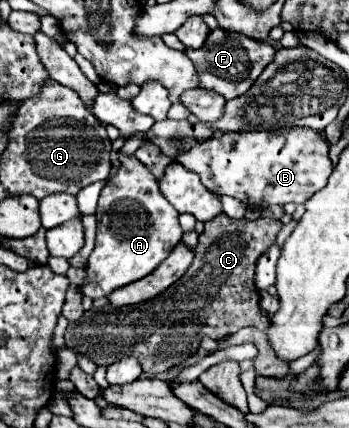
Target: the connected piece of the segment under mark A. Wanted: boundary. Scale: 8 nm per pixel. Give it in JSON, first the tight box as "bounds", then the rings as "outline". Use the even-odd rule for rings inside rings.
{"bounds":[81,154,183,300],"outline":[[[119,154],[119,170],[101,190],[95,218],[97,240],[87,262],[89,280],[81,286],[81,292],[93,300],[109,296],[113,290],[151,274],[183,236],[179,212],[163,198],[149,168],[127,154]]]}

